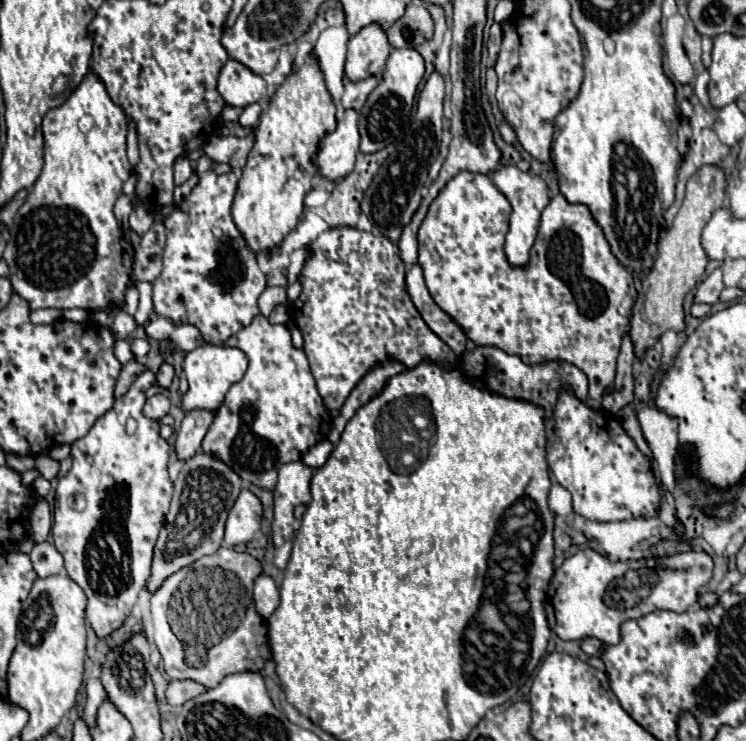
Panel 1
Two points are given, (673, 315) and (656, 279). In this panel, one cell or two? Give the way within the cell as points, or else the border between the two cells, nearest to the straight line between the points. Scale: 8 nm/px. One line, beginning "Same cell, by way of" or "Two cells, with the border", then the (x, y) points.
Same cell, by way of (664, 297)

